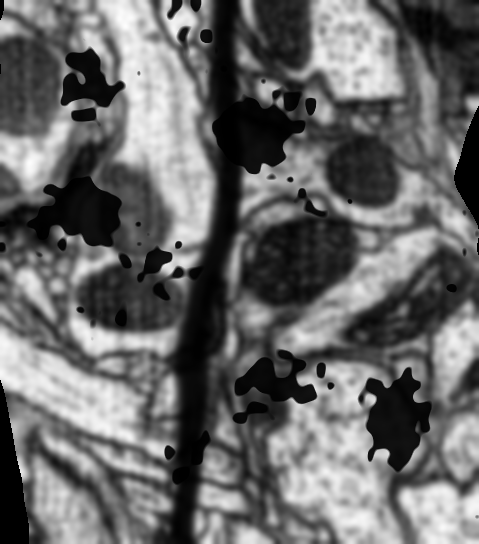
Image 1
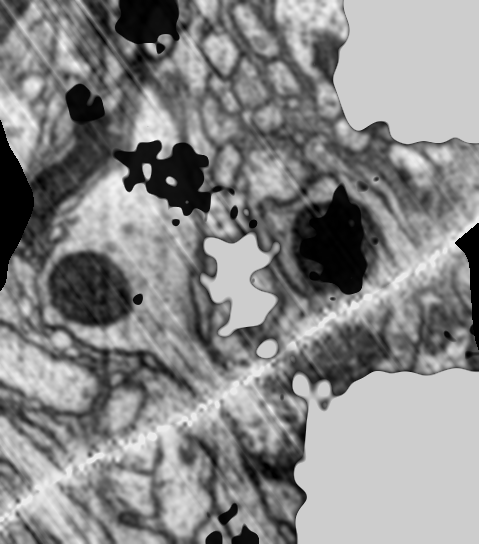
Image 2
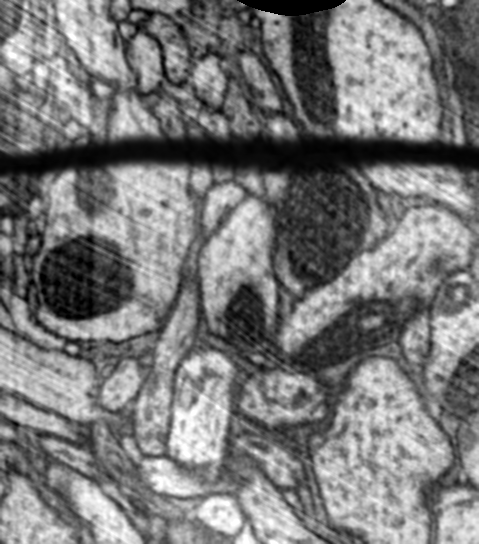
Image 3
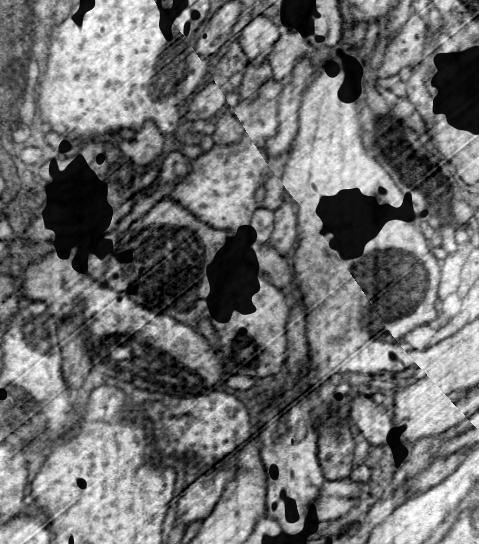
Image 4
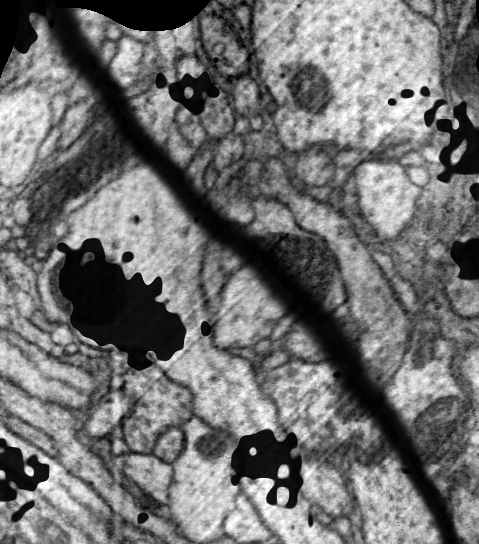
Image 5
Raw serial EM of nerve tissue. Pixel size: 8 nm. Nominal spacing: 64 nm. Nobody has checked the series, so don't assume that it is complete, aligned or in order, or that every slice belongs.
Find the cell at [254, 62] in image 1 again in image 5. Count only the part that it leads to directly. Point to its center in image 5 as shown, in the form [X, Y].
[230, 59]

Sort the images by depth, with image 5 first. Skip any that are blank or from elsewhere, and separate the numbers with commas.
5, 2, 4, 3, 1

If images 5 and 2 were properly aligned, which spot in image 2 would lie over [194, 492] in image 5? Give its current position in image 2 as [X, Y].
[173, 507]

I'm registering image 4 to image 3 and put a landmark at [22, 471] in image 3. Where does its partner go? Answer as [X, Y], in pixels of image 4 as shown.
[465, 501]

